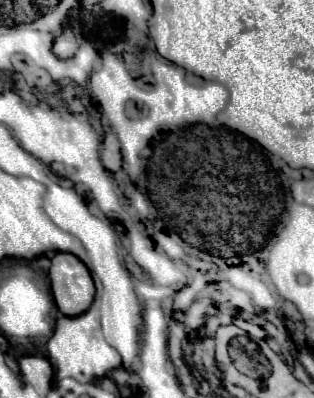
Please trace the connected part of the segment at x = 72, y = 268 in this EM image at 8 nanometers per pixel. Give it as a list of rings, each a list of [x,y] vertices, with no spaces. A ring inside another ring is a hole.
[[[54,253],[50,281],[52,295],[62,315],[80,315],[94,301],[94,281],[90,271],[72,253]]]

